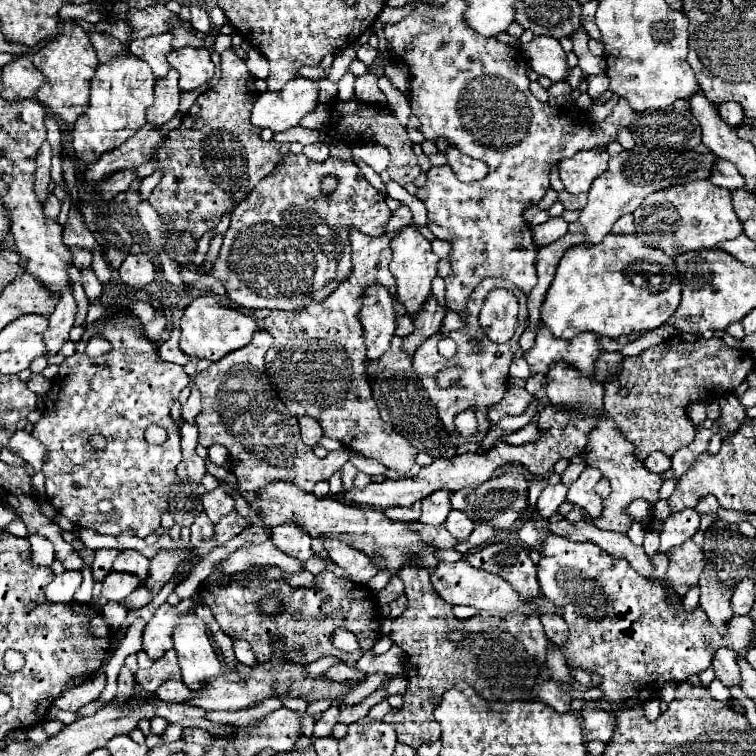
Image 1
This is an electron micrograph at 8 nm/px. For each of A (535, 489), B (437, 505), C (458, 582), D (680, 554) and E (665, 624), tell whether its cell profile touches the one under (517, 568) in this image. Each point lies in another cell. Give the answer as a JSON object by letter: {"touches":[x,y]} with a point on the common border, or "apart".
{"A":"apart","B":"apart","C":{"touches":[504,580]},"D":"apart","E":{"touches":[538,580]}}

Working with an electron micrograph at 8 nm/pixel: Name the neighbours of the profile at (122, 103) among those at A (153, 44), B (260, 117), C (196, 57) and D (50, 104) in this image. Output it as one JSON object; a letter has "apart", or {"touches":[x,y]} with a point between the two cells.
{"A":{"touches":[144,62]},"B":"apart","C":"apart","D":{"touches":[89,94]}}

